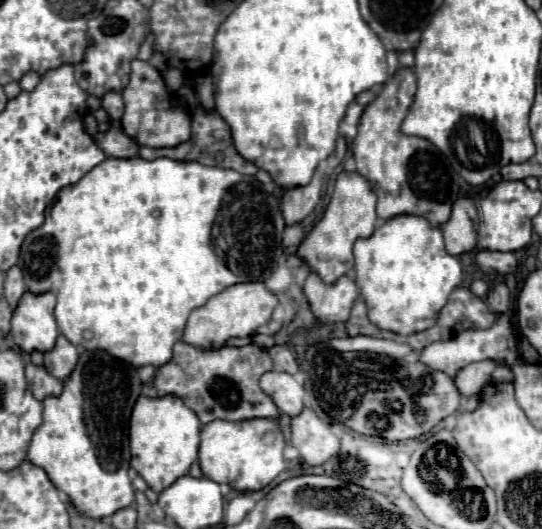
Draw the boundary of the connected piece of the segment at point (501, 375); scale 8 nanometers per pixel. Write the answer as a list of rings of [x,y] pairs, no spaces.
[[[498,364],[497,368],[492,374],[493,382],[512,382],[513,373],[505,364]]]

